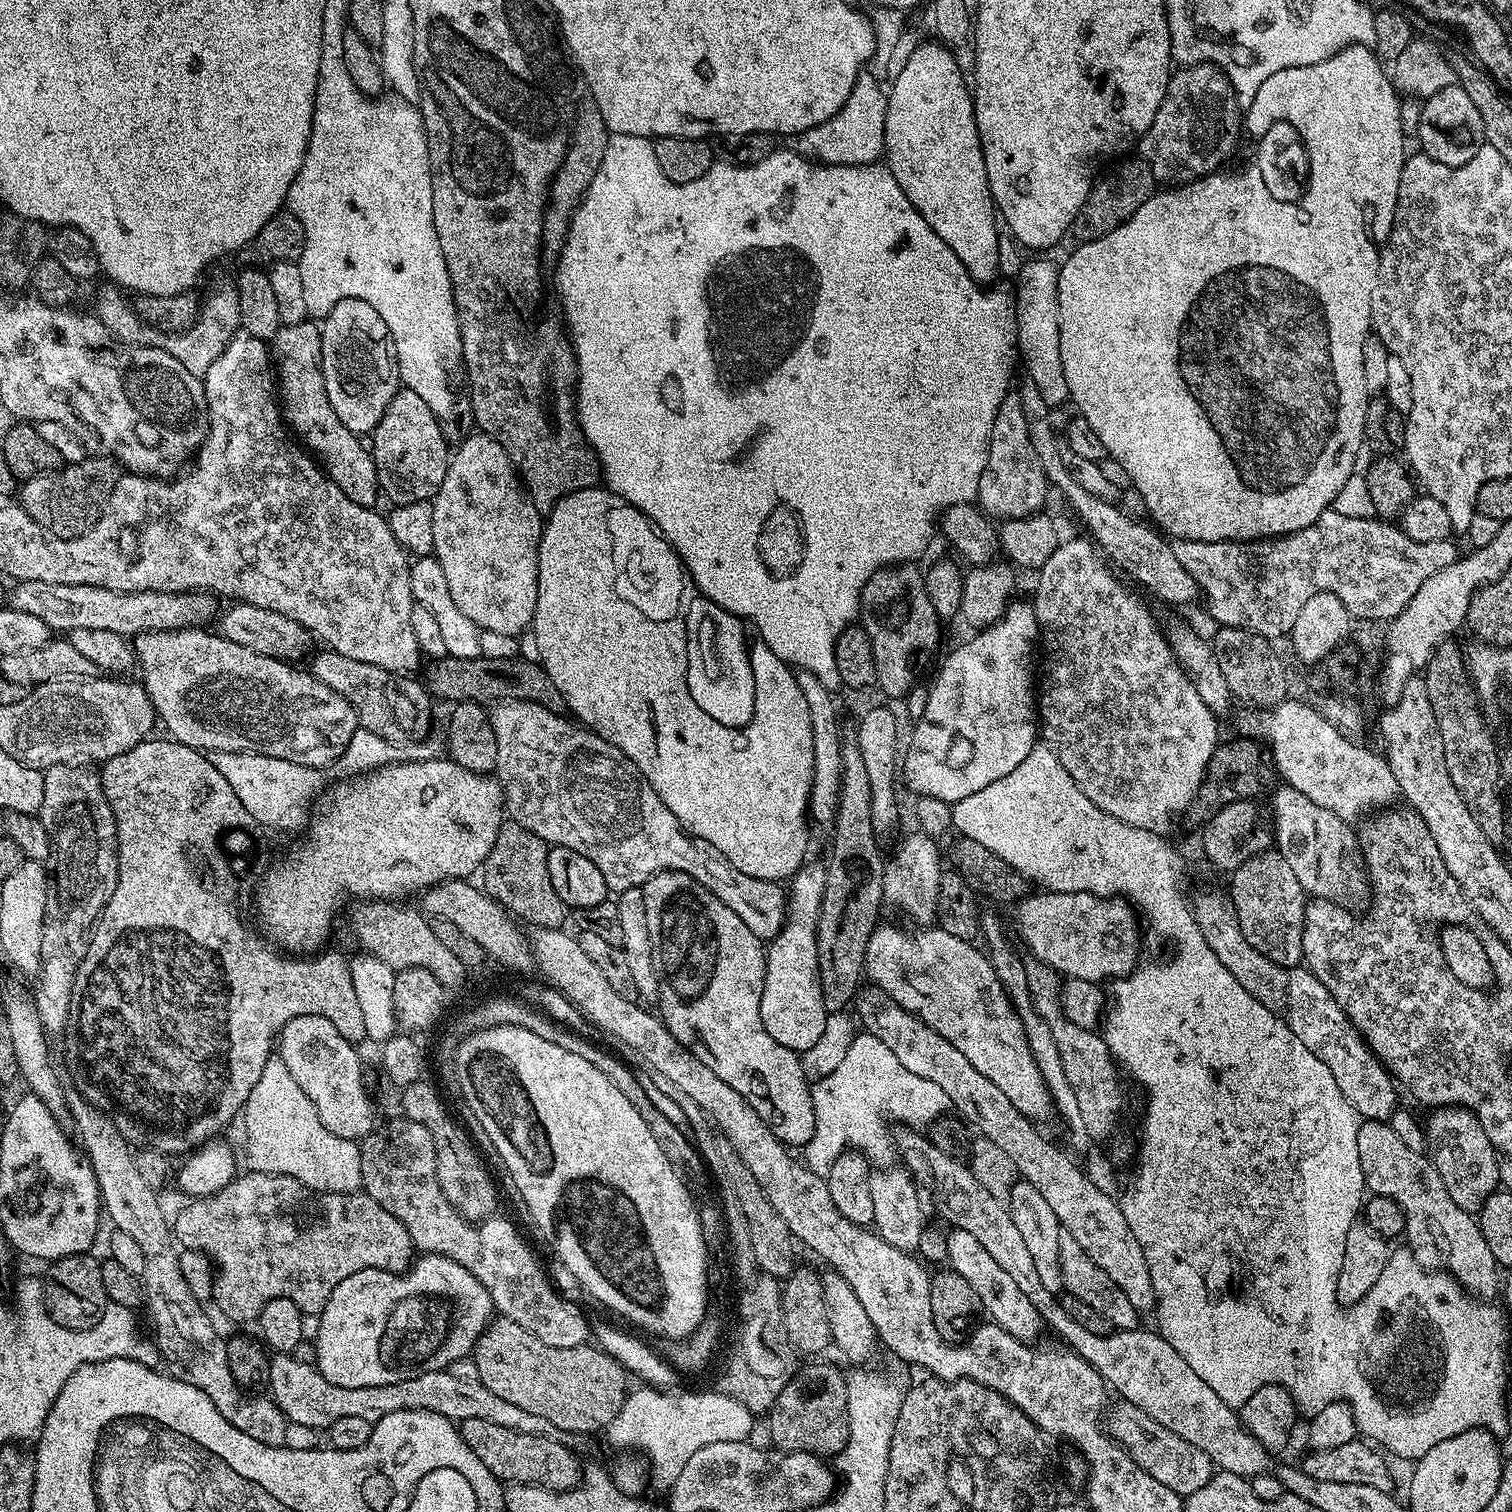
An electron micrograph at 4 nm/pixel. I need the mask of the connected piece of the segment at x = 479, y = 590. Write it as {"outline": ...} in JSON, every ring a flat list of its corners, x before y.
{"outline":[[473,431,473,436,468,436,460,445,455,445,448,461,446,478,442,478,442,486,432,497,430,503,434,510,434,546,432,547,436,561,442,566,442,574,446,574,446,586,450,586,450,598,458,605,458,610,470,618,479,626,481,632,493,632,494,634,506,634,507,636,519,637,520,632,529,631,534,618,534,606,538,602,538,548,540,546,540,535,544,533,545,517,542,515,532,497,528,495,516,467,510,462,506,450,494,438,490,438,485,432]]}

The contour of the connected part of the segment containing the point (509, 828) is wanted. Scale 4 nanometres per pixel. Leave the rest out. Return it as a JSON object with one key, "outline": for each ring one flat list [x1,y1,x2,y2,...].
{"outline":[[506,822,498,830,498,838,494,838,494,846,483,862,482,888,517,921,535,928,563,929,566,909,562,898,558,898,558,890,554,890,554,882,550,882,548,850,549,845,530,828]]}

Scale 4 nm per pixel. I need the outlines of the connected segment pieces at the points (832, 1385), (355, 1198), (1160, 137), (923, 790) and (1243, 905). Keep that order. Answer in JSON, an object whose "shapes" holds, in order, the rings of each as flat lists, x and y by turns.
{"shapes":[[[808,1364,799,1369,796,1375,793,1377,792,1381,786,1385,785,1389,782,1390,781,1394,776,1400,776,1404,773,1405,770,1411,771,1418,776,1420,784,1420,781,1424,772,1424,768,1428,768,1432,772,1435,771,1442,775,1447,782,1452,809,1452,811,1455,819,1456,821,1458,834,1458,836,1455,843,1450,848,1441,848,1381,846,1379,845,1373,840,1373,838,1369,832,1364]],[[245,1171,238,1174,222,1190,218,1190,212,1196,204,1196,193,1199,192,1204,188,1204,180,1213,174,1216,174,1240,181,1249,191,1249,195,1253,204,1253,214,1265,214,1279,211,1285,211,1299,216,1300,216,1308,228,1320,252,1320,255,1321,260,1315,262,1306,274,1298,290,1298,294,1306,298,1306,303,1313,319,1313,328,1305,328,1299,333,1290,338,1286,338,1282,343,1282,345,1278,350,1278,358,1270,370,1270,377,1268,383,1272,403,1273,411,1265,414,1259,414,1245,406,1226,390,1214,390,1210,382,1210,374,1198,370,1198,363,1191,354,1192,316,1192,312,1188,307,1188,302,1182,298,1182,289,1176,279,1176,273,1172,253,1172]],[[1189,64,1177,67,1169,76,1162,106,1158,106,1154,122,1150,122,1138,141,1138,156,1148,165,1157,182,1199,180,1223,165,1220,163,1235,150,1239,136,1242,136,1242,109,1236,102,1236,92,1228,77,1215,64]],[[1021,598,1013,599,1004,611,1004,617,994,622,989,628,977,631,973,640,960,644,944,660,932,689,928,692,928,701,924,704,924,713,916,724,916,788,920,796,930,798,942,798,942,802,954,805,962,798,970,798,970,794,978,794,978,790,986,790,990,782,998,782,998,778,1006,778,1010,770,1018,770,1018,765,1026,759,1026,754,1038,742,1038,696,1034,691,1034,685,1038,680,1038,641,1040,640,1040,627,1036,621,1036,609]],[[1274,848,1260,852,1236,868,1229,880,1228,897,1235,907,1243,937,1250,946,1276,965,1299,967,1304,958,1302,934,1306,893,1286,858]]]}

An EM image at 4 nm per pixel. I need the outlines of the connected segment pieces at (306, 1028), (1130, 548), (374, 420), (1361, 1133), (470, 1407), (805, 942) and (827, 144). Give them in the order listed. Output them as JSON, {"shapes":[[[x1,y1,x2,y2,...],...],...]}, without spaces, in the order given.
{"shapes":[[[303,1016,294,1018,286,1022,286,1026,281,1030,278,1037,278,1054,282,1062,290,1069,290,1074,298,1086,302,1086,302,1094,314,1102,314,1110,318,1110,318,1118,330,1134,338,1138,355,1140,357,1142,364,1139,374,1127,372,1121,372,1100,368,1097,368,1088,364,1085,364,1068,360,1065,360,1056,357,1045,342,1038,334,1026,334,1022,326,1022,326,1018,321,1016]],[[1028,378,1023,382,1024,385,1018,389,1018,395,1022,402,1022,414,1026,414,1026,430,1030,430,1030,442,1038,454,1038,462,1042,462,1042,470,1049,485,1055,491,1057,488,1068,499,1069,506,1080,515,1081,522,1092,531,1091,539,1099,549,1106,553,1111,561,1117,560,1120,563,1121,573,1129,572,1141,584,1139,585,1141,589,1149,588,1158,599,1165,600,1168,604,1188,604,1195,596,1197,599,1196,579,1182,566,1182,562,1178,562,1175,547,1155,527,1127,516,1119,508,1121,506,1119,503,1094,498,1090,490,1082,490,1082,486,1078,486,1078,482,1060,457,1061,441,1058,439,1058,432,1052,429,1052,420,1048,417,1049,406,1042,399,1034,381]],[[358,298,338,302,330,314,323,317,320,324,320,369,334,414,342,418,346,430,357,434,373,432,402,387,386,322,382,322,374,306]],[[1364,1120,1358,1130,1358,1162,1362,1162,1365,1189,1371,1195,1398,1202,1404,1215,1404,1232,1409,1240,1407,1243,1421,1264,1439,1266,1449,1276,1453,1276,1469,1293,1479,1294,1484,1298,1495,1297,1492,1296,1495,1292,1497,1295,1502,1280,1500,1276,1496,1277,1498,1265,1494,1254,1490,1254,1490,1246,1486,1246,1486,1238,1482,1238,1479,1219,1473,1213,1462,1210,1462,1206,1458,1206,1454,1198,1450,1198,1450,1190,1446,1190,1446,1182,1442,1182,1438,1170,1423,1151,1415,1152,1408,1149,1406,1143,1402,1142,1392,1129,1391,1123,1383,1120]],[[286,1358,282,1368,273,1369,268,1383,272,1399,284,1412,293,1425,306,1428,326,1430,340,1418,363,1418,372,1425,386,1414,397,1413,402,1409,426,1409,442,1414,448,1420,459,1422,470,1418,482,1418,486,1422,494,1422,498,1426,506,1426,510,1430,518,1430,535,1436,557,1435,557,1429,545,1418,530,1414,503,1398,492,1394,486,1386,475,1379,463,1380,455,1376,452,1370,442,1372,424,1372,411,1376,402,1382,387,1383,386,1386,342,1387,335,1386,313,1363]],[[814,858,791,877,786,894,788,915,783,930,769,941,765,951,767,972,763,982,762,1002,759,1004,763,1026,779,1045,797,1054,802,1054,818,1042,830,1015,822,1000,816,934,827,873,827,861]],[[867,72,860,73,854,82,854,90,850,90,850,98,826,122,814,126,805,132,797,132,787,137,787,151,796,152,799,156,815,158,825,164,871,164,884,156,884,135,886,134,886,110,888,97,886,88]]]}

